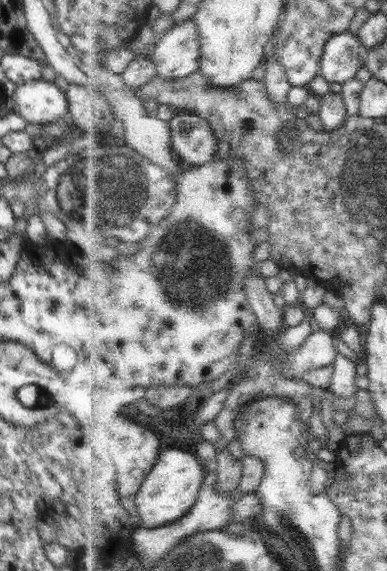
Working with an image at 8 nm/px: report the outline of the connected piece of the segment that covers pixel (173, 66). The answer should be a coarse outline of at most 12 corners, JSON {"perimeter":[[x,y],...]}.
{"perimeter":[[194,18],[162,35],[152,57],[166,80],[201,70]]}

